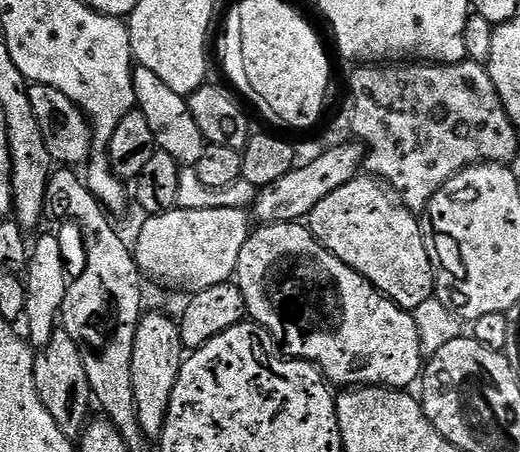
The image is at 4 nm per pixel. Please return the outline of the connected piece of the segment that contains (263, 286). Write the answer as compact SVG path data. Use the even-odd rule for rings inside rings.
M278 222L254 229L239 253L235 284L243 292L248 317L265 329L291 358L312 362L334 387L384 386L405 390L423 374L419 330L410 311L376 290L359 272L322 246L308 225Z

